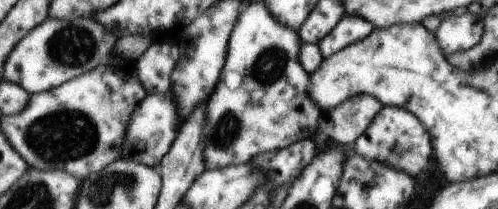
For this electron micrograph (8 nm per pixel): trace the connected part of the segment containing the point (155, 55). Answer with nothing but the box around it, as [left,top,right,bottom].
[135,41,179,94]

